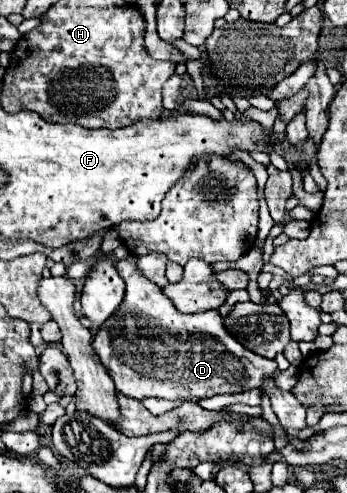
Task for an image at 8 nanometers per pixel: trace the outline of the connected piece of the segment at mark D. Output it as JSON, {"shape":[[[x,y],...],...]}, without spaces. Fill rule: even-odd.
{"shape":[[[127,256],[123,260],[117,262],[117,270],[121,274],[121,278],[127,284],[125,290],[125,298],[121,302],[121,306],[117,308],[117,312],[105,320],[105,324],[97,330],[95,338],[93,338],[93,348],[97,352],[97,356],[101,358],[103,366],[107,366],[107,360],[111,362],[111,368],[107,368],[109,376],[115,382],[115,390],[135,398],[135,400],[143,400],[143,398],[165,398],[165,400],[183,400],[183,398],[209,398],[215,394],[235,394],[235,392],[243,392],[249,388],[259,388],[261,382],[267,376],[275,376],[277,372],[277,364],[275,360],[267,360],[251,350],[247,350],[243,344],[239,344],[225,328],[223,318],[219,316],[217,310],[211,312],[201,312],[201,314],[183,314],[179,312],[175,306],[171,310],[171,306],[167,302],[171,302],[157,284],[153,284],[151,280],[147,280],[139,270],[137,270],[137,256]],[[155,324],[161,324],[163,330],[167,330],[169,334],[179,334],[179,332],[189,332],[189,352],[169,352],[169,336],[163,334],[161,328],[157,328]]]}

